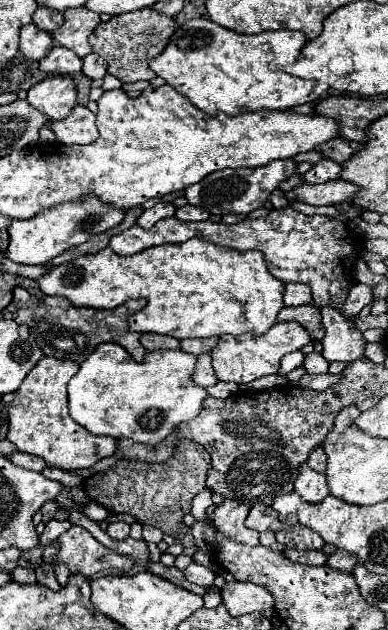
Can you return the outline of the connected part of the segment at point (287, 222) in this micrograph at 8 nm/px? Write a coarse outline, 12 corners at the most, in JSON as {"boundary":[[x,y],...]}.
{"boundary":[[293,208],[237,224],[133,224],[109,248],[135,254],[199,236],[263,252],[315,306],[343,306],[355,276],[353,230]]}

